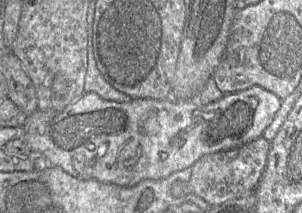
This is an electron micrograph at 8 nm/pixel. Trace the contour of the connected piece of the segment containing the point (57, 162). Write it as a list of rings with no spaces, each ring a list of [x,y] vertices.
[[[259,86],[224,95],[207,105],[173,98],[131,99],[119,103],[88,92],[51,119],[43,132],[28,132],[23,140],[32,153],[43,155],[48,165],[60,167],[75,178],[131,187],[146,179],[168,178],[175,172],[191,168],[205,155],[235,149],[260,138],[280,109],[281,102],[274,93]]]

